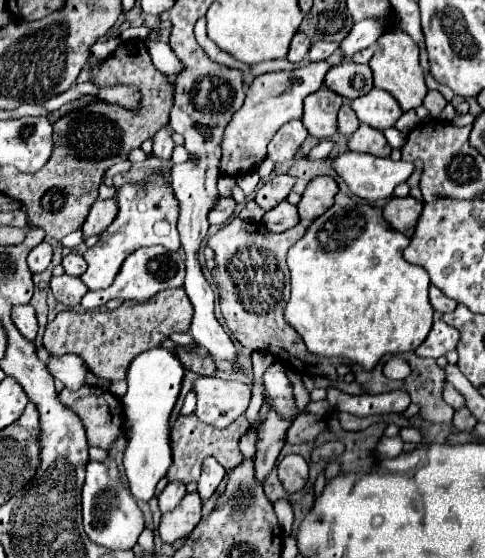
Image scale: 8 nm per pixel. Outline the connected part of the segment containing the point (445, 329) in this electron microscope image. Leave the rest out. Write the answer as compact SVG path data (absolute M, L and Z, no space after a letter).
M436 318L430 334L420 344L420 348L416 348L416 354L426 358L440 358L446 352L456 350L458 342L460 342L460 332L454 326L446 324L442 318Z

